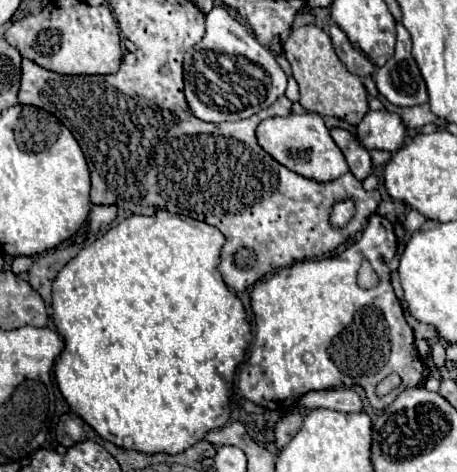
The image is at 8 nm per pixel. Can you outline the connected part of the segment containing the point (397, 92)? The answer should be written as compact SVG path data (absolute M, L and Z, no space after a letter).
M396 25L396 53L376 71L378 91L396 107L414 107L428 101L426 83L410 53L412 41L404 25Z

